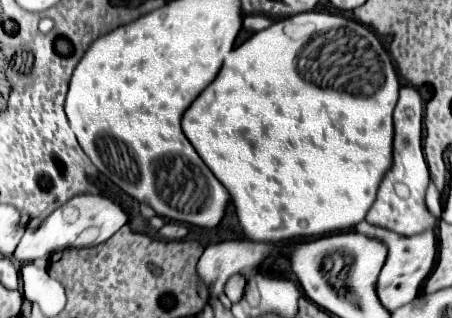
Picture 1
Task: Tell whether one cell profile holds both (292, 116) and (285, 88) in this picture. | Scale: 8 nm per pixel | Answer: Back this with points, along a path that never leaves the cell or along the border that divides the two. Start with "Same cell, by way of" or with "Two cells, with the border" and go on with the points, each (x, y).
Same cell, by way of (288, 102)

